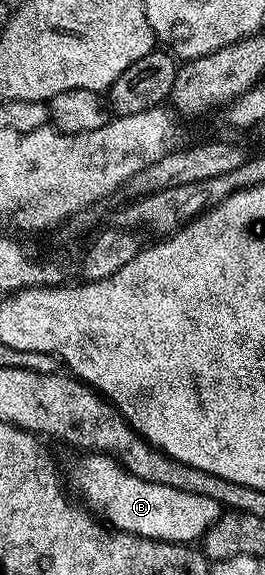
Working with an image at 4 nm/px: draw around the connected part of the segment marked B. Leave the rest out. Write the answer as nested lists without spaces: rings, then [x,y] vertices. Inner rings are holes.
[[[88,454],[83,458],[84,464],[76,468],[76,488],[84,495],[83,503],[117,532],[188,546],[199,541],[222,514],[220,504],[212,498],[186,494],[186,490],[174,490],[174,486],[158,486],[158,482],[142,482],[111,457]]]

